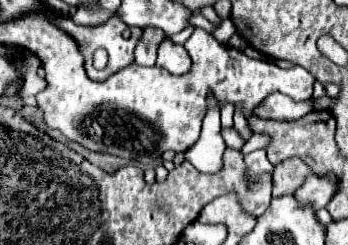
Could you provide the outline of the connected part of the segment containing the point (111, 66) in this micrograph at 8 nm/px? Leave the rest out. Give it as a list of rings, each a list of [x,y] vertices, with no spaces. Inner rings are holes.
[[[55,16],[55,24],[63,26],[63,30],[69,32],[69,34],[79,42],[81,52],[83,52],[83,56],[85,56],[85,70],[87,70],[87,74],[89,74],[93,80],[107,80],[111,74],[117,74],[119,70],[123,70],[123,66],[129,66],[131,62],[135,62],[133,50],[135,50],[137,40],[141,38],[141,32],[143,32],[143,30],[131,28],[131,38],[127,40],[127,38],[123,38],[125,22],[121,22],[121,20],[115,18],[115,16],[111,18],[111,22],[107,20],[107,22],[99,24],[99,26],[77,26],[77,24],[73,24],[71,18]],[[97,48],[103,48],[103,50],[107,50],[107,54],[109,54],[109,64],[107,64],[107,68],[103,68],[103,70],[97,70],[97,68],[93,66],[93,54],[95,54]]]

